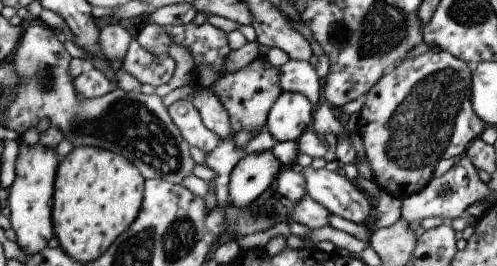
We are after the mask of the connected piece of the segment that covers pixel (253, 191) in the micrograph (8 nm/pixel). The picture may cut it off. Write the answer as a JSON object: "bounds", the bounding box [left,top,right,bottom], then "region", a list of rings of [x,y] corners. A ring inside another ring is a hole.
{"bounds":[228,150,282,208],"region":[[[271,150],[244,156],[228,180],[228,203],[250,208],[282,172],[281,162]]]}

